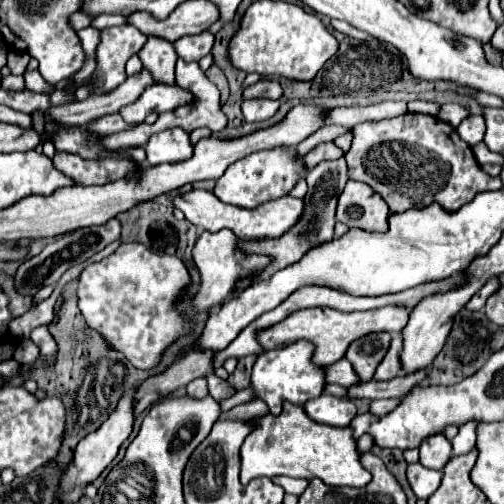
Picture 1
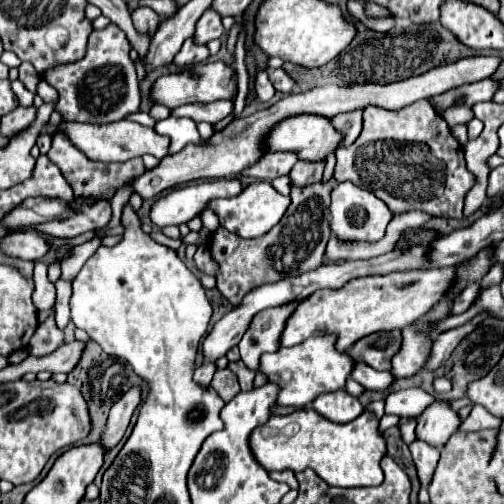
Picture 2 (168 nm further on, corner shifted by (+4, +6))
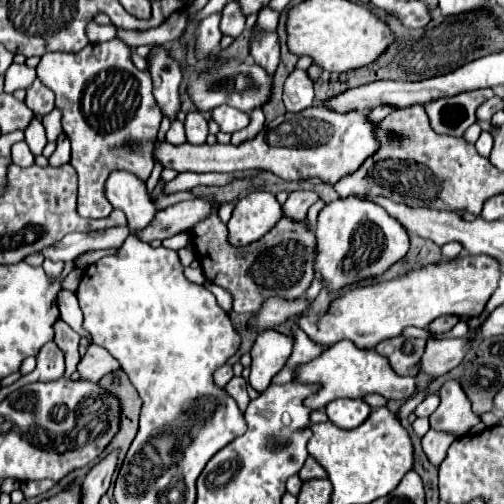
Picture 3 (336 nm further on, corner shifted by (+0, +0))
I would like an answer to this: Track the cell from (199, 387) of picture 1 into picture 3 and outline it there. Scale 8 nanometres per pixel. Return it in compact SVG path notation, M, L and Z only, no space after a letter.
M223 364L221 368L217 368L217 370L215 370L213 380L215 380L215 384L217 384L219 388L223 388L223 386L225 386L225 384L231 380L231 376L233 376L231 366L229 366L229 364Z

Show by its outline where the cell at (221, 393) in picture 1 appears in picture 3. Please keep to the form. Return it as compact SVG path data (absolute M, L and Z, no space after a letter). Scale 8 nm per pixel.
M233 376L227 382L227 386L225 386L225 390L229 392L229 396L233 396L233 400L237 402L237 406L241 410L245 410L247 408L247 402L249 402L249 396L247 396L247 388L245 386L247 386L247 382L241 376Z

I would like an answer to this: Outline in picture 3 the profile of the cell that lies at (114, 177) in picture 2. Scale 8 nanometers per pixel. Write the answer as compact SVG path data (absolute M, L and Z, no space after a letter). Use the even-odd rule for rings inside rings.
M121 40L89 44L77 54L49 52L41 56L37 76L53 90L55 106L63 112L63 132L71 140L69 162L79 178L77 212L85 218L105 218L113 210L103 192L109 172L121 168L147 180L155 166L151 142L157 138L163 114L151 94L151 76L135 68L131 48ZM123 142L137 142L137 148L129 150Z

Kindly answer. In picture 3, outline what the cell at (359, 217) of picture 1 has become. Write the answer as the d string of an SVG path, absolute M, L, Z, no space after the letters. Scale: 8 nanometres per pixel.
M359 196L339 198L327 204L317 218L315 234L315 272L321 274L323 282L331 290L339 290L351 282L383 274L391 264L405 258L409 250L407 230L395 218L391 218L379 204Z

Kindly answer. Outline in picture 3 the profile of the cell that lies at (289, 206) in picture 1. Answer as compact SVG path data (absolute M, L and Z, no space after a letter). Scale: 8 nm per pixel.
M255 190L241 200L237 200L229 228L229 242L233 246L247 246L263 238L279 220L283 218L283 206L277 202L275 194Z

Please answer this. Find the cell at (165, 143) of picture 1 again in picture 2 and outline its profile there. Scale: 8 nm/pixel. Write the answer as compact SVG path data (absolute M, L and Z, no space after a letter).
M169 116L167 120L157 122L155 130L157 130L157 134L163 134L163 136L171 138L171 142L173 142L173 150L171 152L179 152L187 144L195 144L195 142L201 140L199 132L197 132L197 126L195 126L195 122L191 118Z

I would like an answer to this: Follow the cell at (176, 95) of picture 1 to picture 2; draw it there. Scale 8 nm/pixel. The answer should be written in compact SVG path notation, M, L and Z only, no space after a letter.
M209 62L209 64L195 64L183 72L161 76L153 90L151 98L157 104L165 104L167 108L177 108L183 104L193 102L215 102L215 100L235 100L237 96L237 72L227 62Z

